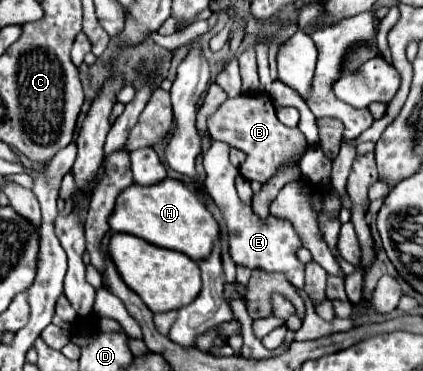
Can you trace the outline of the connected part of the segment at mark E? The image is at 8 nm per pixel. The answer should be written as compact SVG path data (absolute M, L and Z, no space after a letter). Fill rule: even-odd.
M214 140L212 148L204 154L204 170L206 170L204 186L208 186L208 192L214 198L214 202L218 204L218 208L222 210L228 230L230 230L232 260L252 270L254 268L262 268L268 272L280 270L282 274L286 274L290 284L294 284L296 288L302 288L304 286L304 264L296 258L296 250L302 246L298 234L294 232L292 224L286 220L278 220L270 216L266 222L262 222L258 216L254 216L252 208L238 198L236 188L234 188L236 168L230 162L230 146L226 142ZM280 234L286 234L286 236L280 236Z

